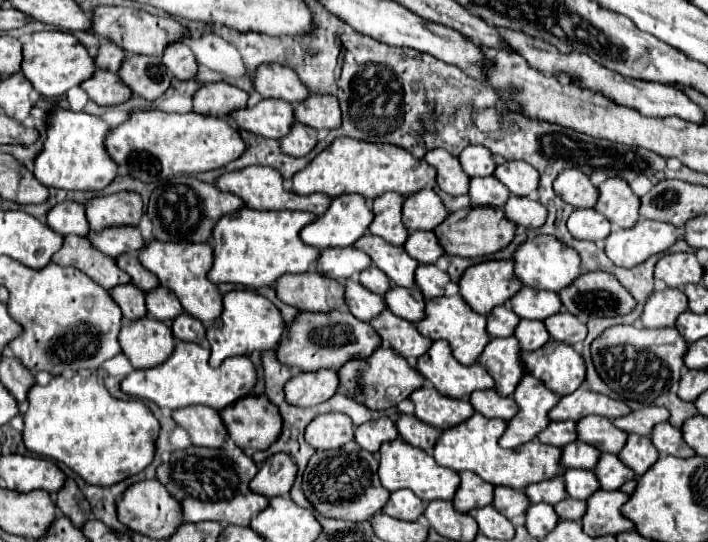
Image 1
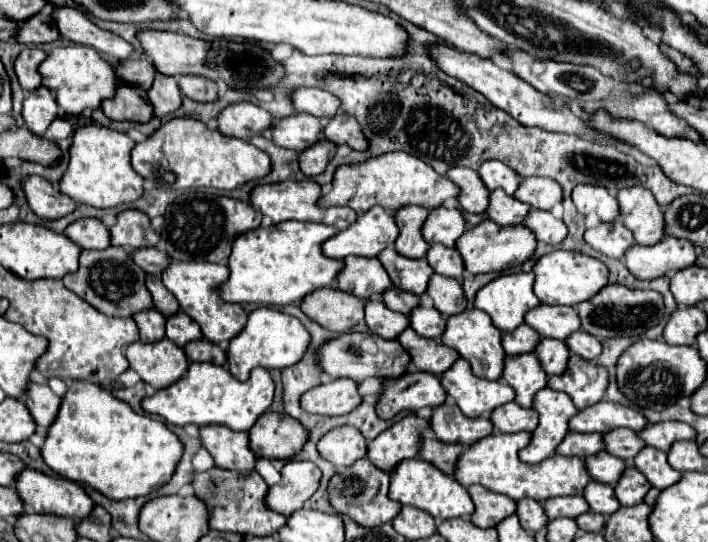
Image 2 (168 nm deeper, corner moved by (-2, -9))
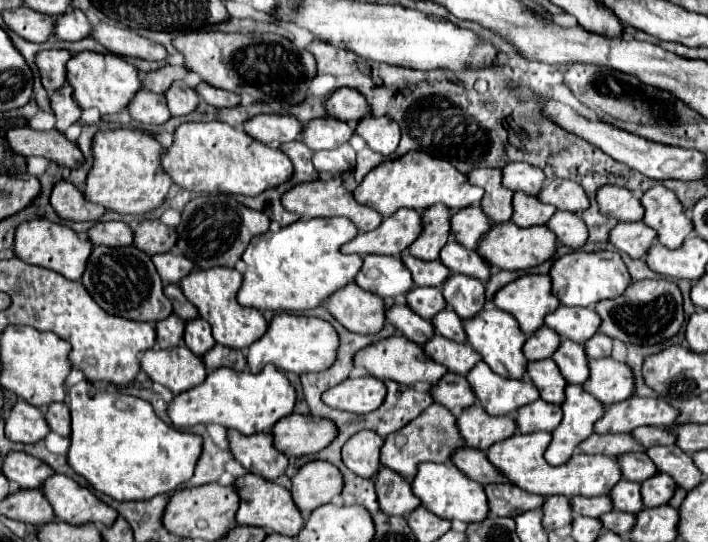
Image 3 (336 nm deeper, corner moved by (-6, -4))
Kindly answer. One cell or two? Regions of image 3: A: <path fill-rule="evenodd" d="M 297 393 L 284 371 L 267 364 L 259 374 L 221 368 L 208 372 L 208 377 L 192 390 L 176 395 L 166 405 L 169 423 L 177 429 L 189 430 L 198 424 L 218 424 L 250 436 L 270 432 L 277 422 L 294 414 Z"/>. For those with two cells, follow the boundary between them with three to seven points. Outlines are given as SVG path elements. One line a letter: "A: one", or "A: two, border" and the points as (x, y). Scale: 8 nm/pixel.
A: one

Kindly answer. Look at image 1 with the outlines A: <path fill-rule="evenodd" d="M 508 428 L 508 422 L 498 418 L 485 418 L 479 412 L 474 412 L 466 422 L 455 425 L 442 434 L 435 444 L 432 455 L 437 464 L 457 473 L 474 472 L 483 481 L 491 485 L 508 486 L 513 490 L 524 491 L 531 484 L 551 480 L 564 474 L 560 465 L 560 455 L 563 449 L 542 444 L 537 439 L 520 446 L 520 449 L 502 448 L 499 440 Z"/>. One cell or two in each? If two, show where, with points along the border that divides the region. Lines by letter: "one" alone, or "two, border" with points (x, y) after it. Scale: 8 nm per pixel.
A: one

